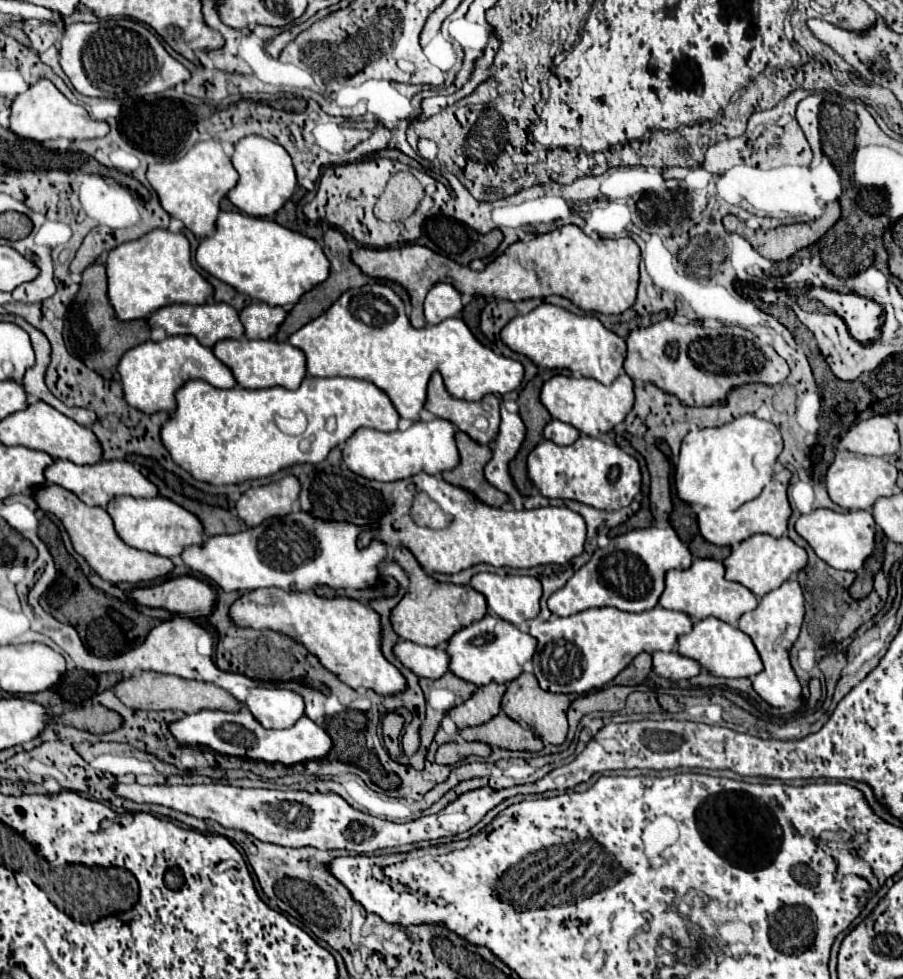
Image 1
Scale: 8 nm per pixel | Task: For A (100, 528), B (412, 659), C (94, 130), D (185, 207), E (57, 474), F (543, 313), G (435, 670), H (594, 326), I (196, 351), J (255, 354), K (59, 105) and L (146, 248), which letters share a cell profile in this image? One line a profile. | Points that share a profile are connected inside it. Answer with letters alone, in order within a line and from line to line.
A
B G
C K
D
E
F H
I
J
L

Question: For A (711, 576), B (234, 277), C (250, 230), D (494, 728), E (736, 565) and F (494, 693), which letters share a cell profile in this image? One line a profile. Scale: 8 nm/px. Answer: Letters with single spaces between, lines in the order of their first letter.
A
B C
D
E
F

